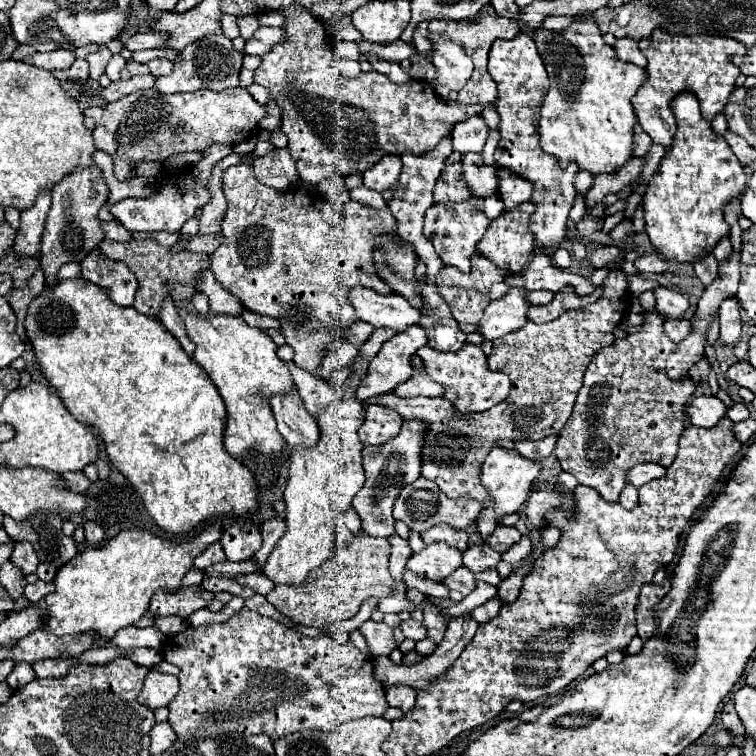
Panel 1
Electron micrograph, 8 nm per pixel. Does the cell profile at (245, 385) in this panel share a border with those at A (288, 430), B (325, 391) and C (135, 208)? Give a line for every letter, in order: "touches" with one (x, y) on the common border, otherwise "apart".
A: touches (274, 417)
B: touches (290, 374)
C: apart

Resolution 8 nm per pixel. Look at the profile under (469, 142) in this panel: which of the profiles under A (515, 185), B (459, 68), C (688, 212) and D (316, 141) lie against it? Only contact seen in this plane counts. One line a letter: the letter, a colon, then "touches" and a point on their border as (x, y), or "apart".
A: apart
B: apart
C: apart
D: touches (460, 122)

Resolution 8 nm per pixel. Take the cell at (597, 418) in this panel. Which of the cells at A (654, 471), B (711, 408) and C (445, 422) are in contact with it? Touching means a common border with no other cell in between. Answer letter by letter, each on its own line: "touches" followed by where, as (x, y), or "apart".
A: touches (639, 464)
B: touches (687, 404)
C: touches (582, 384)

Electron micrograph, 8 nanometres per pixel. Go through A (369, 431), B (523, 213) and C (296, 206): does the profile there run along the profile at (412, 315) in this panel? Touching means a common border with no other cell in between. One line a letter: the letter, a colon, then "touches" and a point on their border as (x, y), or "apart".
A: apart
B: apart
C: touches (368, 288)

